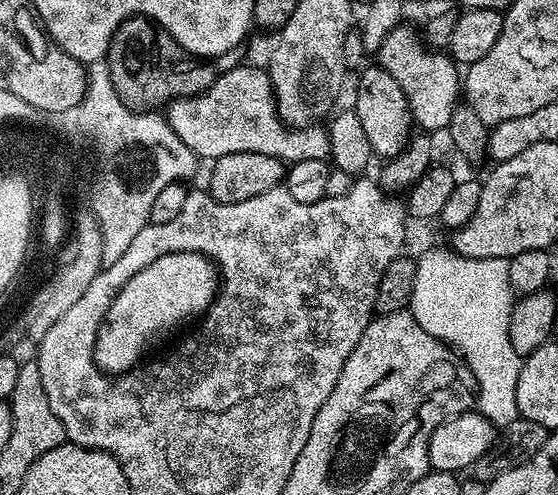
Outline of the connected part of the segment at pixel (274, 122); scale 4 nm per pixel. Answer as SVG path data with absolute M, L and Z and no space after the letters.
M263 66L244 67L217 74L216 80L201 95L190 95L187 99L175 99L166 108L166 118L170 129L186 143L201 160L215 161L230 153L266 153L278 157L291 165L303 159L323 159L330 156L330 137L323 126L313 125L299 129L289 129L281 122L276 109L276 94L272 92L272 80Z

